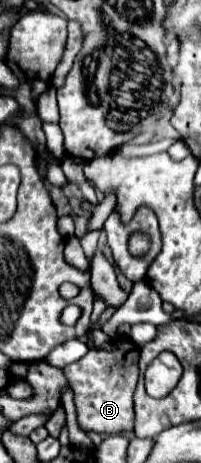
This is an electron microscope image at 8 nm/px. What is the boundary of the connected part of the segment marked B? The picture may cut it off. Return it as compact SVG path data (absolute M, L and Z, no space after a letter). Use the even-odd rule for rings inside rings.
M128 337L114 339L114 349L90 349L82 359L64 367L70 389L74 391L76 419L82 431L104 435L134 431L134 391L138 385L140 349Z

